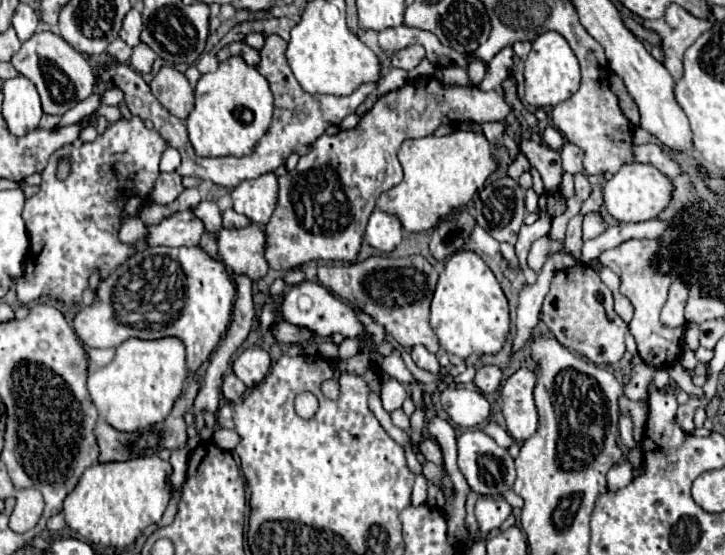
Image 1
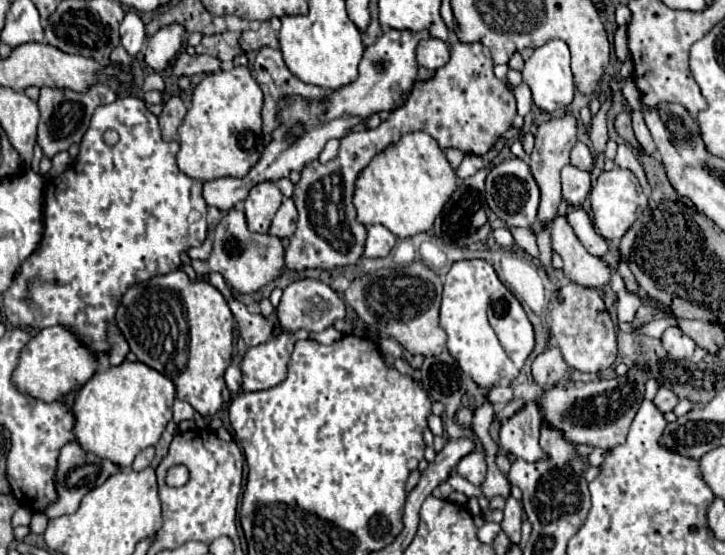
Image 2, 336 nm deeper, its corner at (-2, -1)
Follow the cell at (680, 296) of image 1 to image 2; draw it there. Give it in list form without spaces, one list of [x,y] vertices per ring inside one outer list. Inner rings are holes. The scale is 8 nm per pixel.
[[[669,327],[669,329],[663,333],[661,341],[663,341],[663,347],[665,347],[665,351],[669,353],[671,359],[689,359],[689,357],[693,355],[695,347],[697,347],[697,345],[695,345],[687,335],[683,335],[677,327]]]

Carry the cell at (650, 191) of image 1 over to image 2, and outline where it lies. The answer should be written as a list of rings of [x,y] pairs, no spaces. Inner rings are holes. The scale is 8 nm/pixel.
[[[611,169],[611,171],[601,171],[597,181],[591,187],[589,199],[591,199],[591,219],[593,225],[597,227],[597,233],[603,239],[621,239],[627,229],[635,223],[637,219],[637,209],[639,209],[639,183],[635,175],[627,169]]]

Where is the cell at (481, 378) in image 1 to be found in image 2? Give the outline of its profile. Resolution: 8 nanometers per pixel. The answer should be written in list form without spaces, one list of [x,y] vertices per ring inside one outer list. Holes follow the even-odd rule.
[[[497,385],[497,387],[493,387],[489,391],[487,397],[489,397],[489,401],[493,405],[505,405],[505,403],[509,403],[513,399],[513,389],[507,387],[507,385]]]

